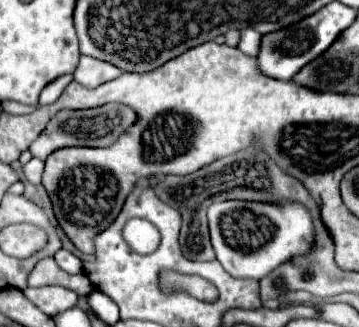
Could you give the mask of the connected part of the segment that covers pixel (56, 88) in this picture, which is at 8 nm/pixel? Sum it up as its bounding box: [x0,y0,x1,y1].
[40,74,72,104]

